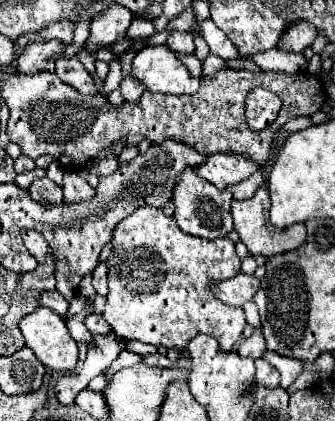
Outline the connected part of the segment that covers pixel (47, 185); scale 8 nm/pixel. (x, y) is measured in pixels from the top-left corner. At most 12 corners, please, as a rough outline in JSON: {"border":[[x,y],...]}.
{"border":[[49,177],[35,179],[31,199],[53,205],[63,201],[63,189]]}

